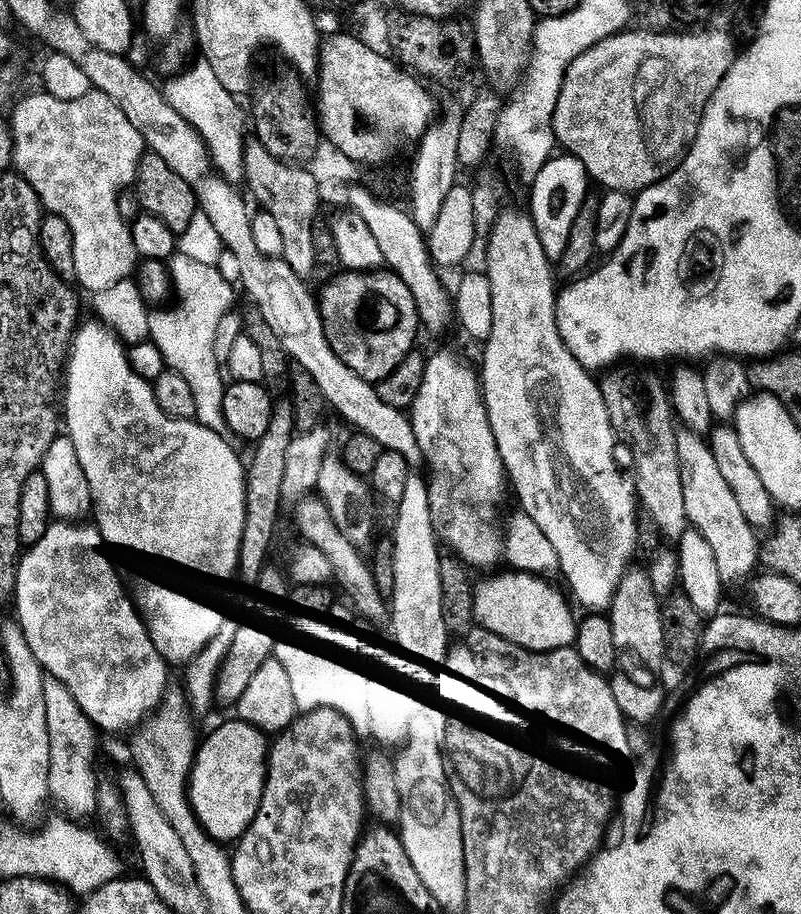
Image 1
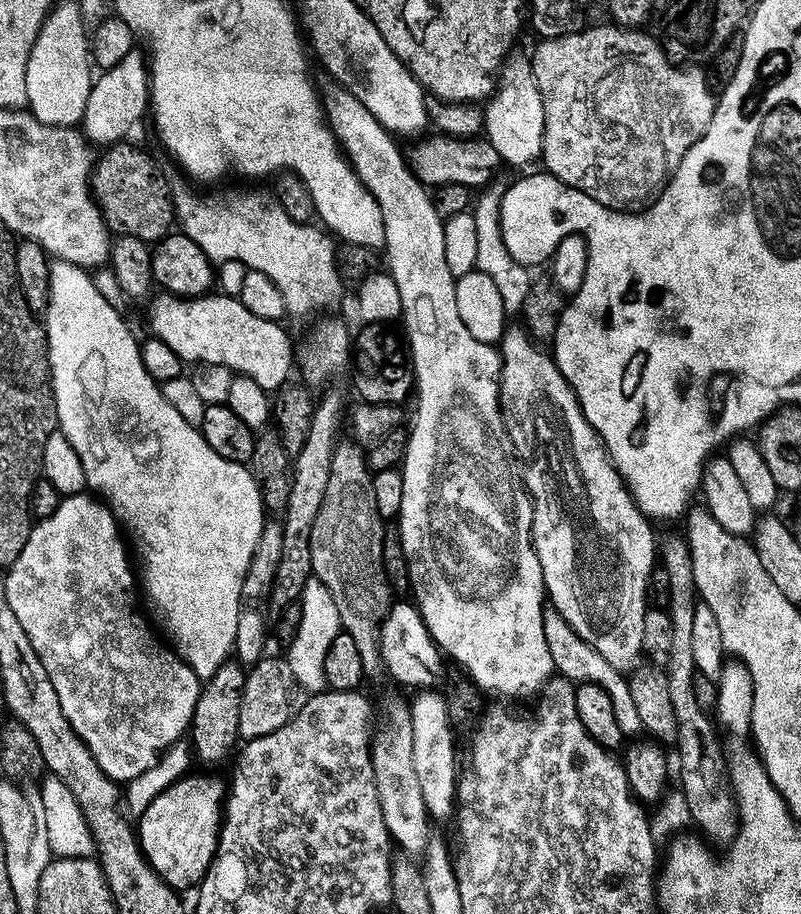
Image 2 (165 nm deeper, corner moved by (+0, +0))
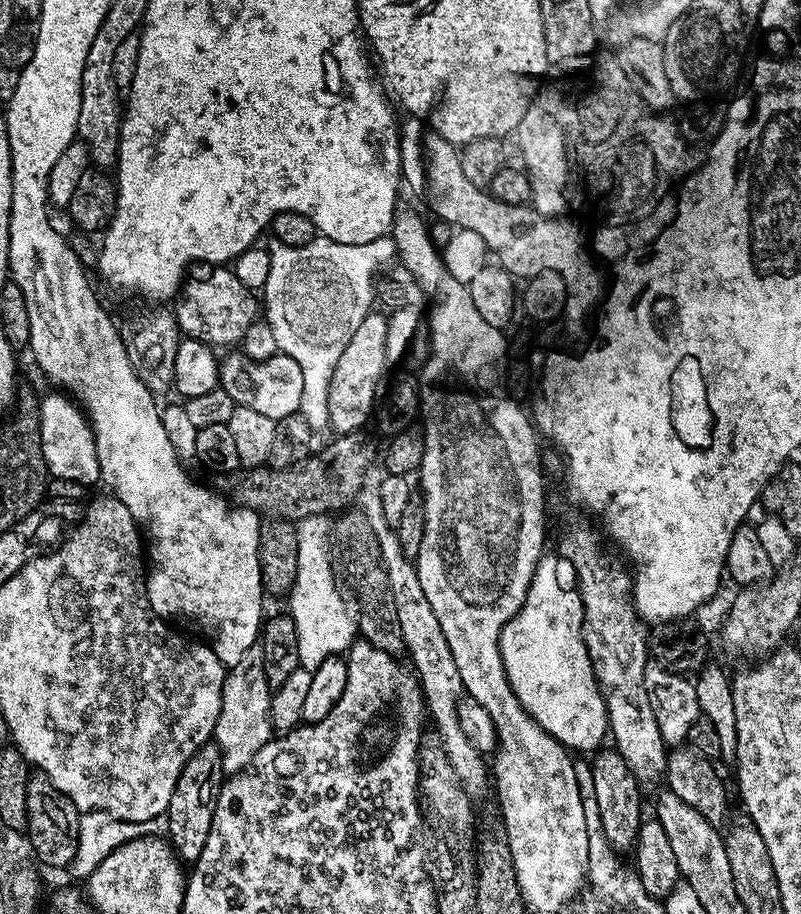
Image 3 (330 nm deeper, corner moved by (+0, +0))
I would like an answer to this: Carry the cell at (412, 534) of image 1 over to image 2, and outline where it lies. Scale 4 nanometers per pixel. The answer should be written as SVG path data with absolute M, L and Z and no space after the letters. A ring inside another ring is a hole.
M430 688L417 691L414 696L409 703L414 769L430 818L436 822L446 819L449 821L455 813L458 763L456 764L454 752L454 725L449 718L447 697L441 691Z

